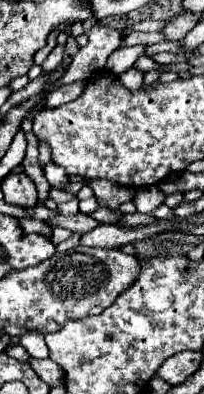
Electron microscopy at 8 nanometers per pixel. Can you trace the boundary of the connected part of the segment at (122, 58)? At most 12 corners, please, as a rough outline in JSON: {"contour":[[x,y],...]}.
{"contour":[[144,45],[116,49],[108,61],[108,73],[128,71],[144,53]]}

